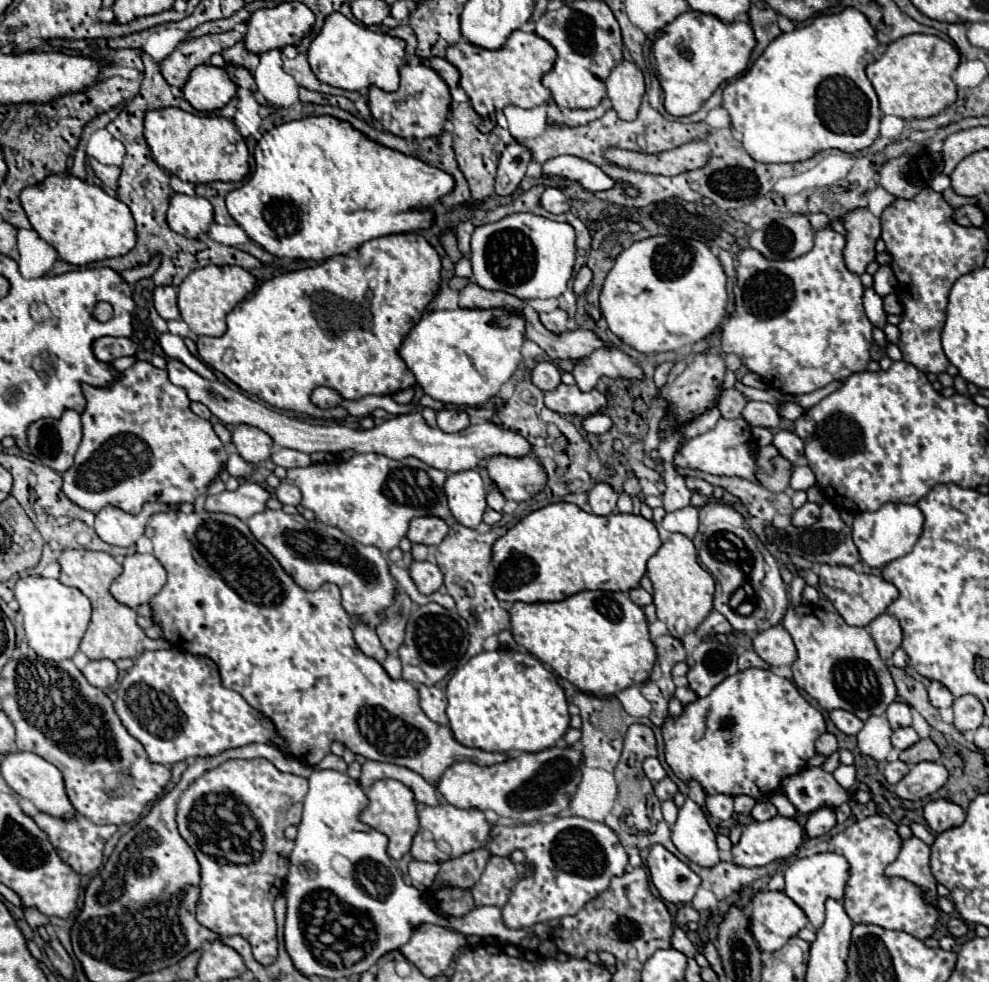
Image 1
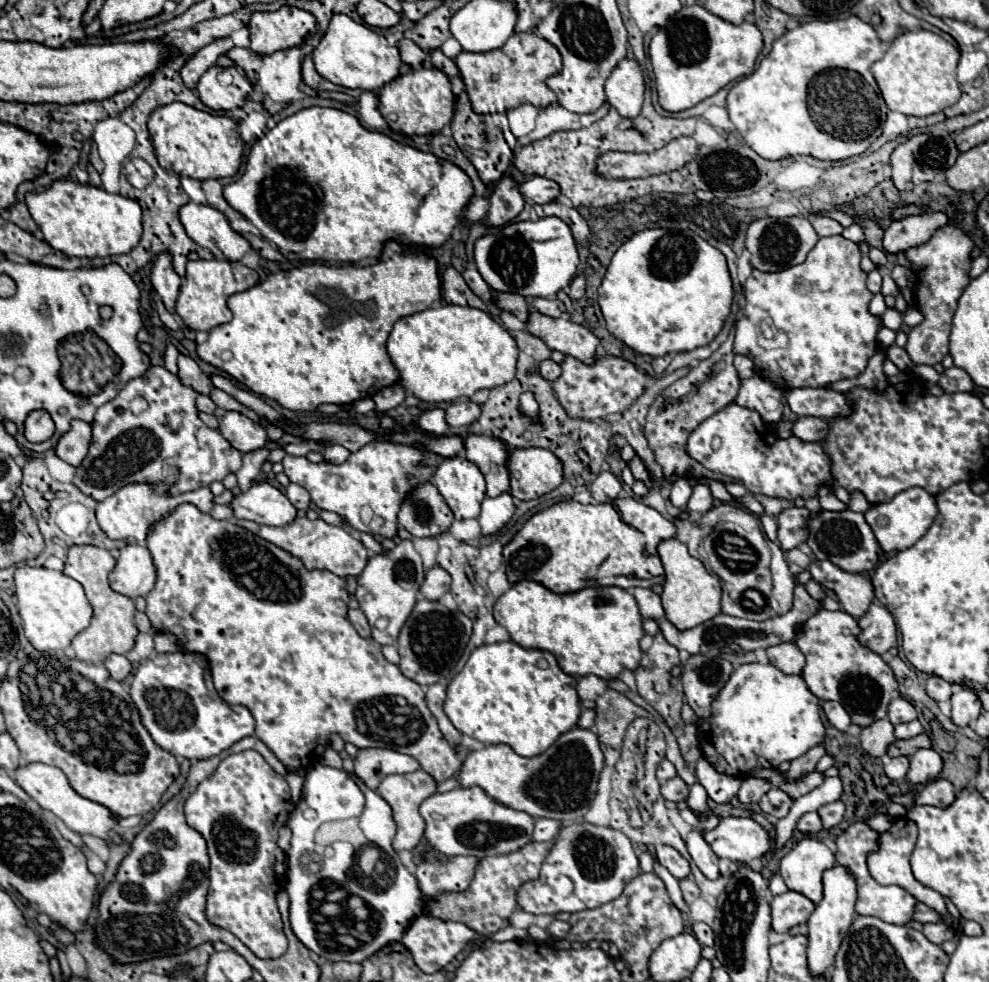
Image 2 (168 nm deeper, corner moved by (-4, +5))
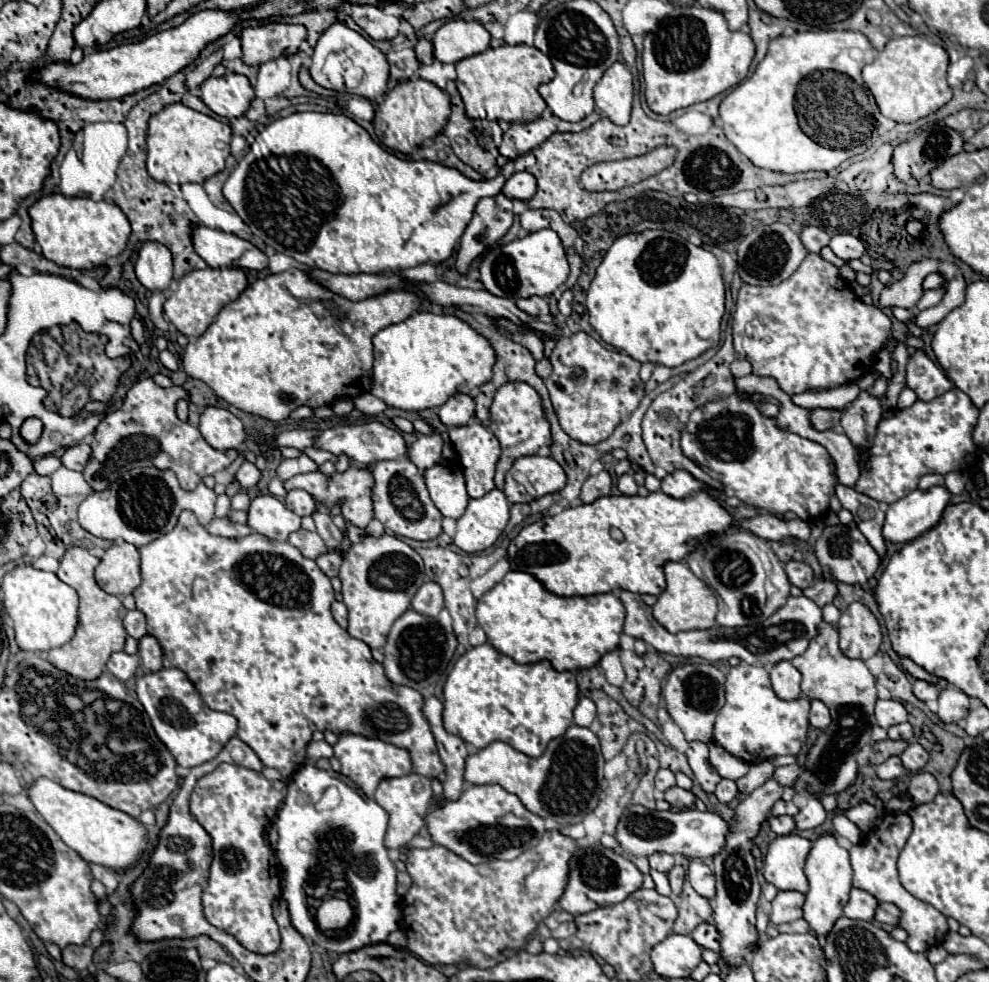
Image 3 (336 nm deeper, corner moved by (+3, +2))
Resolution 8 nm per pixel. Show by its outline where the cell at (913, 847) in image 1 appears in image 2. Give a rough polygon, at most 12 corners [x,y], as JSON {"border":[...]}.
{"border":[[896,818],[868,852],[870,876],[900,886],[934,908],[942,922],[944,896],[910,870],[918,826]]}

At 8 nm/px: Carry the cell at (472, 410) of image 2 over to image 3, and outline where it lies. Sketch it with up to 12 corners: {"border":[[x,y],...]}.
{"border":[[453,395],[439,419],[447,427],[463,427],[475,417],[469,395]]}

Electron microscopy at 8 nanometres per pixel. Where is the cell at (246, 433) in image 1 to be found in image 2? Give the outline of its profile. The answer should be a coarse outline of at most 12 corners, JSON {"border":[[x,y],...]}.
{"border":[[226,412],[218,432],[242,454],[262,448],[266,430]]}

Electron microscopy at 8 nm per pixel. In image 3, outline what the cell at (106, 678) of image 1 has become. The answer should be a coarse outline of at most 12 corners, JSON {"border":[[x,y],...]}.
{"border":[[123,651],[113,653],[107,661],[119,681],[127,681],[139,669],[139,657]]}

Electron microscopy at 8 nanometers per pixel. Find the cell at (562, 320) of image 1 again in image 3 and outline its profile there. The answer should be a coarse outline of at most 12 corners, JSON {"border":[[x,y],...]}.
{"border":[[541,297],[517,299],[517,307],[537,319],[553,321]]}

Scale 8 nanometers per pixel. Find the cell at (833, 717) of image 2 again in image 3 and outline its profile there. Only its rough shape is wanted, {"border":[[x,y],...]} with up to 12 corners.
{"border":[[811,701],[811,725],[827,729],[831,713],[825,703]]}

